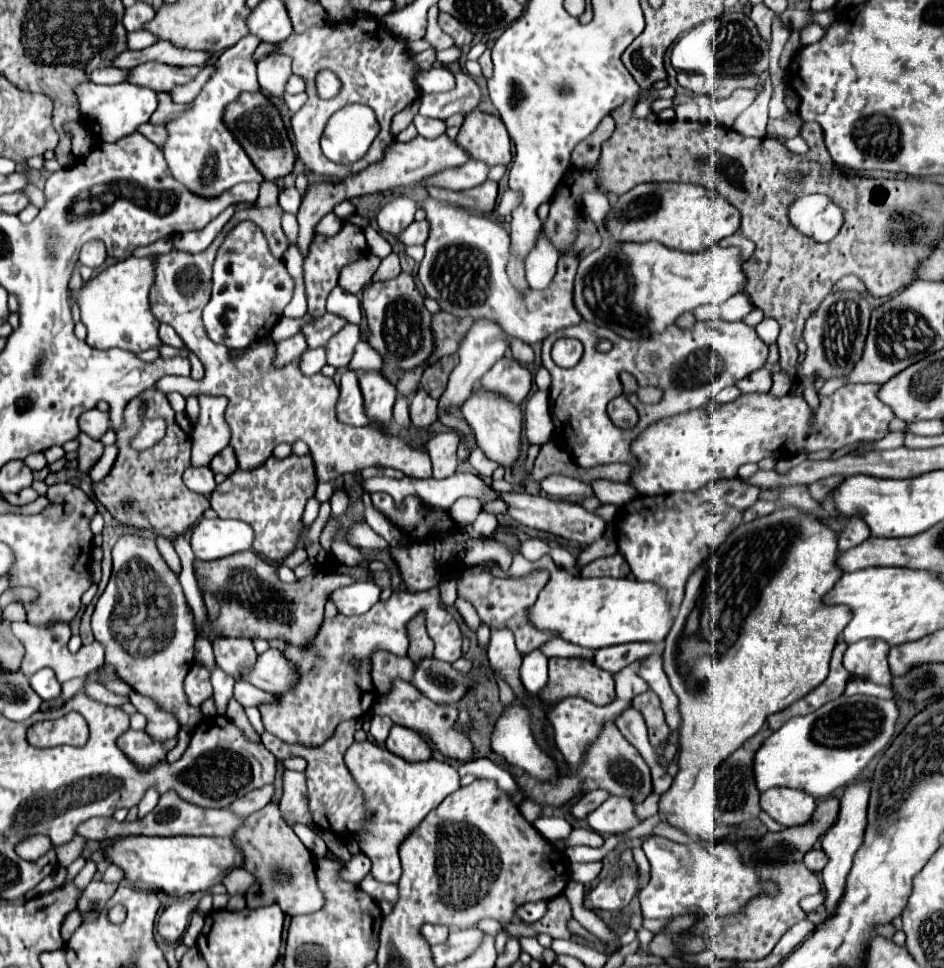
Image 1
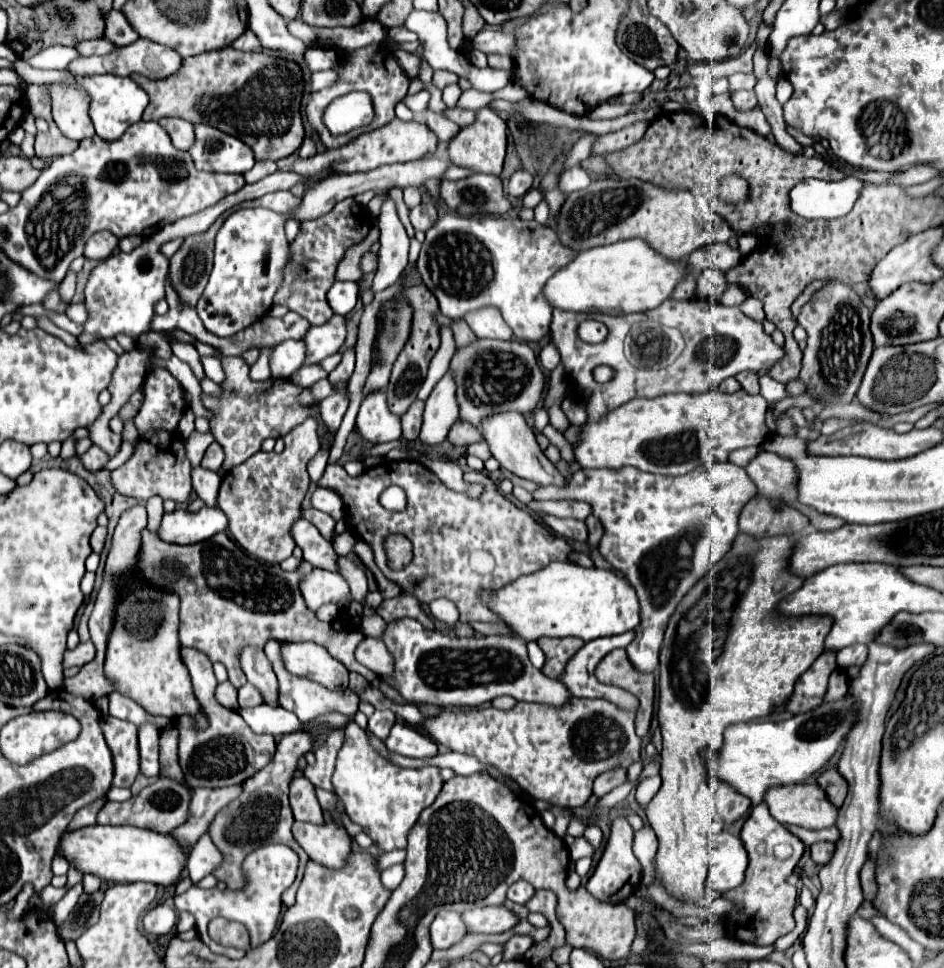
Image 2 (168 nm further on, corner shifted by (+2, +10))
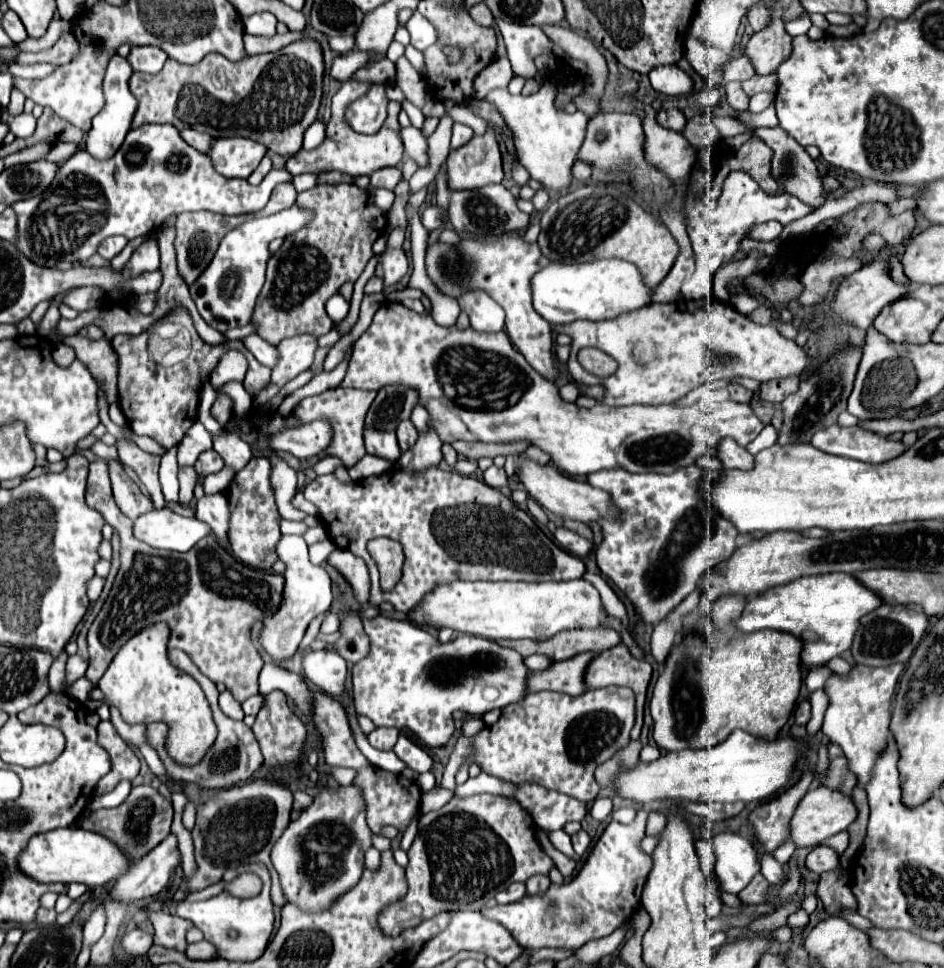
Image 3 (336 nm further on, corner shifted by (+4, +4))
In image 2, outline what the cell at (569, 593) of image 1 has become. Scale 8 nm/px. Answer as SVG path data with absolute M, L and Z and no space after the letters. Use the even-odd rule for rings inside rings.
M561 561L519 577L497 593L483 593L483 601L525 641L537 641L543 635L593 641L633 631L641 623L637 593L623 575Z

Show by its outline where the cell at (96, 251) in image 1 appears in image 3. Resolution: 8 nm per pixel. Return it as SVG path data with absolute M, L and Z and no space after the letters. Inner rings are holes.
M107 237L101 245L99 245L99 255L107 261L111 261L123 247L127 245L127 239L125 237Z

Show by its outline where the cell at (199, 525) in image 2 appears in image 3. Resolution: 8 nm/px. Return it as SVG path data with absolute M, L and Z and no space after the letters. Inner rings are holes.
M163 507L163 509L153 509L149 513L139 515L133 521L133 535L139 541L145 541L147 545L155 547L155 549L169 549L169 551L189 551L201 537L209 535L209 527L195 519L195 517L181 517L177 513L173 513L171 509Z

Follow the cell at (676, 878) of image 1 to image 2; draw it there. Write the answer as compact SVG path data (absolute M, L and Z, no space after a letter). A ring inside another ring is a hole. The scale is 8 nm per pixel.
M727 831L709 837L709 875L707 887L719 895L727 889L735 889L745 879L745 847L743 841Z

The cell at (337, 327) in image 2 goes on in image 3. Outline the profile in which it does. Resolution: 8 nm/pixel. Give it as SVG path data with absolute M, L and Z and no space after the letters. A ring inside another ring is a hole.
M309 335L289 337L277 345L277 351L279 351L279 361L271 371L271 383L257 397L257 403L269 401L269 397L273 397L281 389L281 385L285 385L287 381L309 369L309 365L313 363L313 353L317 351L317 339Z

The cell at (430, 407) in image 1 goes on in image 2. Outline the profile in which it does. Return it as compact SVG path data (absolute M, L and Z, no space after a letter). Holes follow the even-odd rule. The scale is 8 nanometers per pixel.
M415 399L409 407L409 411L401 417L403 439L415 441L419 437L419 431L421 431L421 425L423 425L423 409L425 409L425 403L421 399Z

